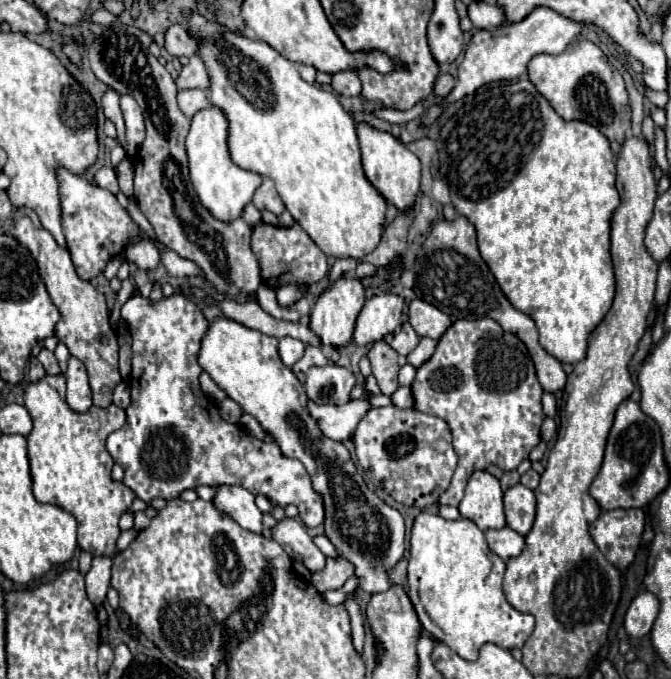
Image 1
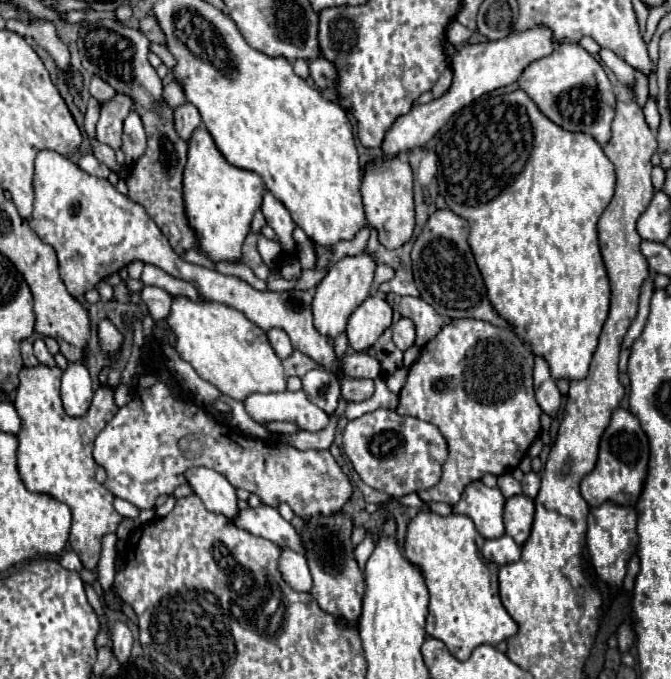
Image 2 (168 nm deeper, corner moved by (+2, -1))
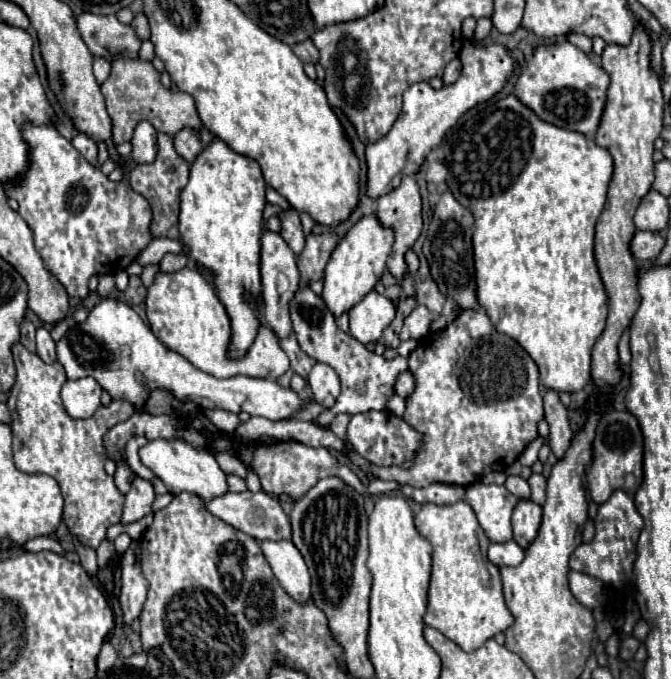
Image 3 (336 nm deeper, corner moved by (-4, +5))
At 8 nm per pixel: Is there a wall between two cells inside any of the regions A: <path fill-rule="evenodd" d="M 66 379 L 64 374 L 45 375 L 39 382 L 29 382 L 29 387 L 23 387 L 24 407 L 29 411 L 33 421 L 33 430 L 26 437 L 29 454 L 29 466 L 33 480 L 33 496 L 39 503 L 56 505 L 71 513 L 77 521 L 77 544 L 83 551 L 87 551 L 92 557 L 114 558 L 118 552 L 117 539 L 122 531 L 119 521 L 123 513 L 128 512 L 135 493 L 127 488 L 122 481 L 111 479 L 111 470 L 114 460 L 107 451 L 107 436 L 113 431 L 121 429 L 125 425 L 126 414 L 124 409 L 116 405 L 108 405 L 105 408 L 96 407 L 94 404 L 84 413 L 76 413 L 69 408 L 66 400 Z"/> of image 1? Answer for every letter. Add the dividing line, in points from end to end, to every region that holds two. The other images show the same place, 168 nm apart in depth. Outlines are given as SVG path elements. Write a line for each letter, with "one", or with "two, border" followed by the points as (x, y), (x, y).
A: one

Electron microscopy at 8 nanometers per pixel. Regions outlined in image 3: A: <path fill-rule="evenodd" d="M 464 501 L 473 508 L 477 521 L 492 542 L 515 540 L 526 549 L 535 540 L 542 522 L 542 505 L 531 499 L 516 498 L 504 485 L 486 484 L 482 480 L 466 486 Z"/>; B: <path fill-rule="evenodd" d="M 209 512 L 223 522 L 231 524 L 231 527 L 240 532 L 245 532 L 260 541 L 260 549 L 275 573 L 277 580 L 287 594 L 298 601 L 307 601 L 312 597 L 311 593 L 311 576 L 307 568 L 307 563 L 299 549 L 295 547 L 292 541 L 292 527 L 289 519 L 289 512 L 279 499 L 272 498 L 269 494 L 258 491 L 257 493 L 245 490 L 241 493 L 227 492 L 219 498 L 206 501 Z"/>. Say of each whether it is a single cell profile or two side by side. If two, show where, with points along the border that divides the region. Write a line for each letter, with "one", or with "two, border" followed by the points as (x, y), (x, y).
A: two, border (520, 499), (511, 513), (512, 539)
B: two, border (260, 541), (265, 539), (286, 539), (291, 541)

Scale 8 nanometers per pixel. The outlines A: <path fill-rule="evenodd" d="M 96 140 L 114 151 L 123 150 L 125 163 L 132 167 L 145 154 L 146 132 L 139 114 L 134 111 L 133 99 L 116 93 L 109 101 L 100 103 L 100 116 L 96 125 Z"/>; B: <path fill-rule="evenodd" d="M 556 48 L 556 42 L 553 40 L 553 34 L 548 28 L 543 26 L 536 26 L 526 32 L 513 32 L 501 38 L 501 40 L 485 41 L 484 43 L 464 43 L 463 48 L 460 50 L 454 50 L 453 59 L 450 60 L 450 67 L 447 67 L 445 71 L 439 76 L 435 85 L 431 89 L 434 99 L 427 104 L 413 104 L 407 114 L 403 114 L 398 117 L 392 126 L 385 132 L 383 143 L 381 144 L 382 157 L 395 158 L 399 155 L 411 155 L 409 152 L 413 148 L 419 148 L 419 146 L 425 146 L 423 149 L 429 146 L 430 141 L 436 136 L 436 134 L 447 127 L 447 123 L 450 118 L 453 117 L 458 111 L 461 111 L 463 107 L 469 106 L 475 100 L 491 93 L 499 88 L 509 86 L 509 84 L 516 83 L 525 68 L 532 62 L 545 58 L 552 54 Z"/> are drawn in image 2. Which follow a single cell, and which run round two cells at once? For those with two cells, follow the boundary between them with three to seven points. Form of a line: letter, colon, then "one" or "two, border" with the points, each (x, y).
A: two, border (133, 111), (123, 121), (120, 147)
B: two, border (450, 66), (452, 82), (446, 91), (434, 98)

